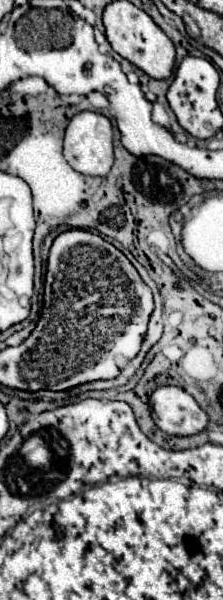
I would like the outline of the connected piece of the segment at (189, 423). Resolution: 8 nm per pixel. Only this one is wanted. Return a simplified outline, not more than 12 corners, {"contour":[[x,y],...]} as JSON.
{"contour":[[159,387],[149,401],[155,425],[189,437],[207,413],[181,387]]}

